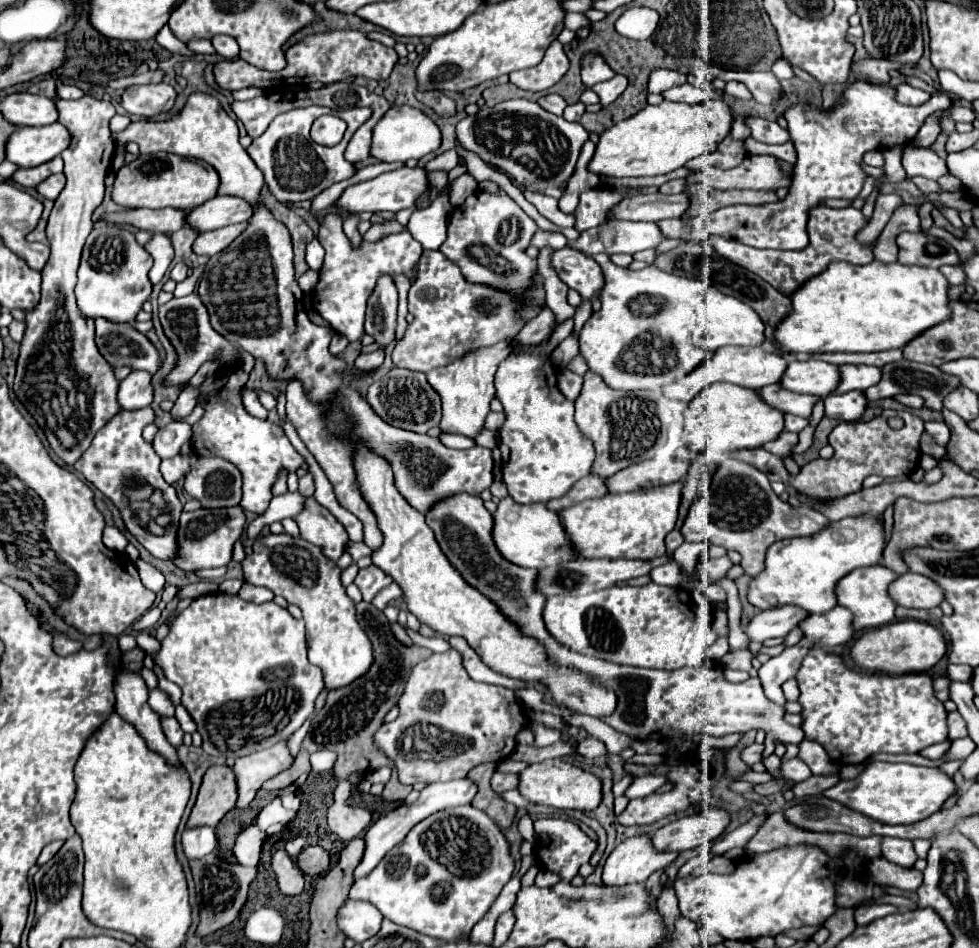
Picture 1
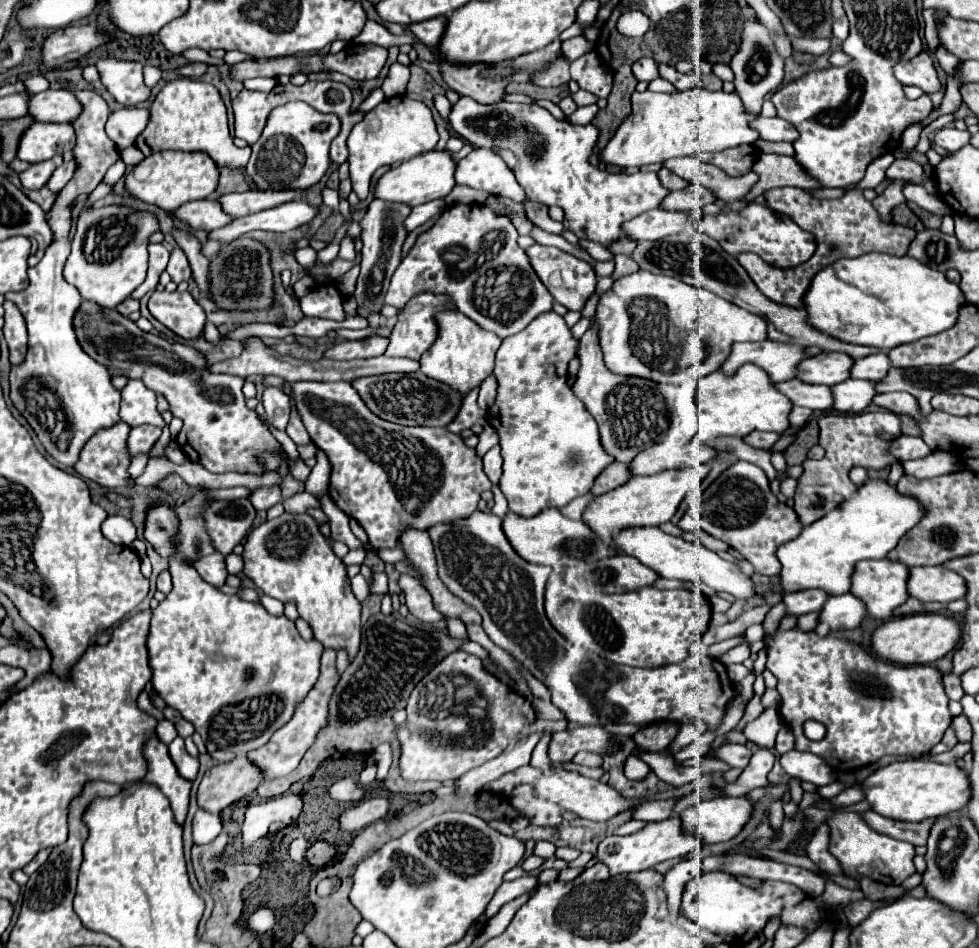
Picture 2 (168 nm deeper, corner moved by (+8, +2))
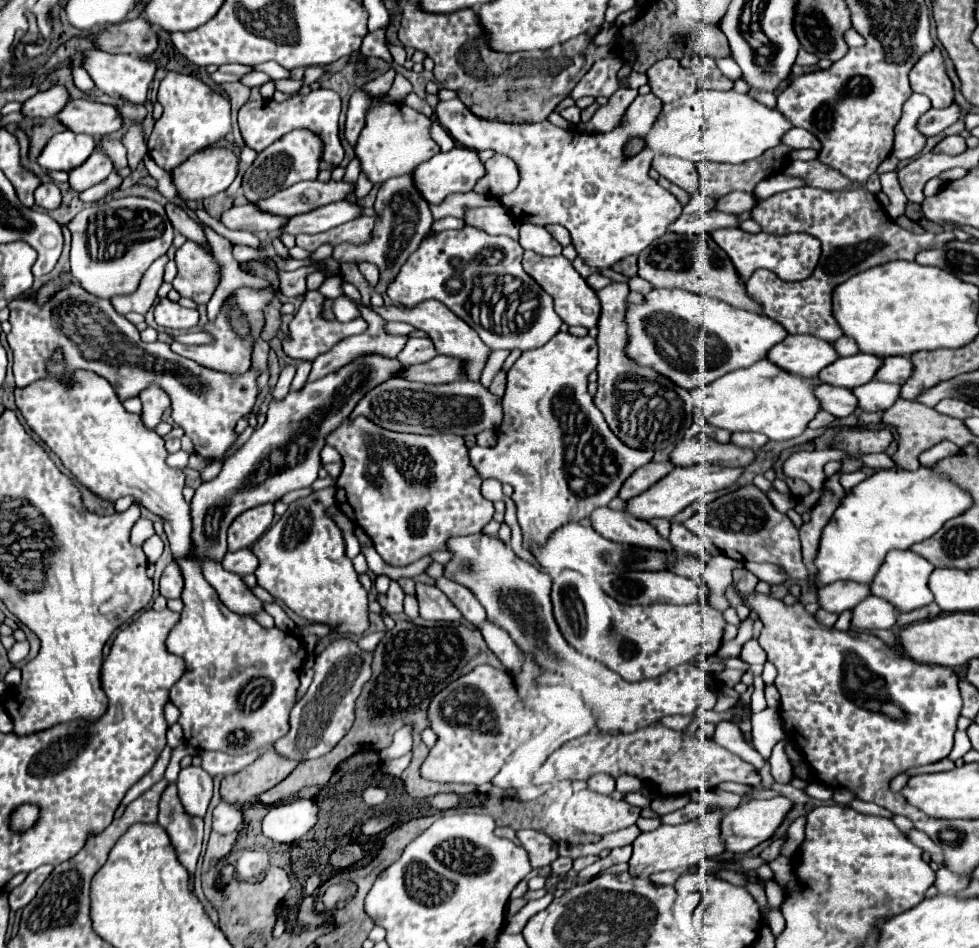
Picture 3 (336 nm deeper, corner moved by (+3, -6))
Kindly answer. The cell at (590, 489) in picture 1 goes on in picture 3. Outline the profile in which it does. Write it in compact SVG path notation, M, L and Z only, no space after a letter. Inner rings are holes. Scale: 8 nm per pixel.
M650 462L650 464L646 464L646 466L638 468L638 470L624 482L624 486L622 486L622 490L620 490L618 496L628 502L630 498L634 498L634 496L646 492L648 486L656 484L660 478L664 478L666 474L670 474L674 468L676 468L676 466L674 466L672 462Z

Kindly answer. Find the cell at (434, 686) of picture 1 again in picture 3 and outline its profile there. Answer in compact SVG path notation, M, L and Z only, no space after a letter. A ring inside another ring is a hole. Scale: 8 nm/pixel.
M476 666L470 674L460 676L456 682L448 684L444 692L434 696L428 710L428 718L432 722L432 730L438 732L438 744L430 750L430 756L420 768L420 774L428 780L438 782L468 782L468 784L490 782L506 764L506 760L512 756L512 752L526 740L530 740L532 734L532 722L530 722L532 710L526 708L524 702L520 700L512 676L492 666Z

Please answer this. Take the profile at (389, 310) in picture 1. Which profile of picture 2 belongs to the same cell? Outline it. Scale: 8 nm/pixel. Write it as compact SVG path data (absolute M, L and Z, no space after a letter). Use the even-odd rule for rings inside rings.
M373 200L369 204L369 210L365 218L361 220L361 240L363 240L363 258L361 258L361 274L357 278L357 286L353 292L353 298L357 302L357 314L361 318L369 318L373 312L381 312L385 300L383 296L387 294L387 284L391 280L391 274L399 266L399 256L401 256L401 244L405 240L405 230L403 230L403 218L411 212L405 204L389 204L383 200Z

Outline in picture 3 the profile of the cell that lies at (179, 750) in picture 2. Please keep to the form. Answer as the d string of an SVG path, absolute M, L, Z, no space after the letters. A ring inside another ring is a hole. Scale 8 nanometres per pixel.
M188 766L180 770L178 776L178 798L188 816L204 818L208 804L212 800L212 778L196 766Z

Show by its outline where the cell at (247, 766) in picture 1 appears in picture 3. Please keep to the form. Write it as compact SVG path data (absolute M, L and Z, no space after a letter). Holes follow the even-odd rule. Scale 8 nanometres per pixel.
M338 638L328 644L314 664L314 680L306 696L290 712L290 730L274 744L274 750L290 760L310 760L328 754L352 728L354 704L362 692L362 686L372 676L372 652L358 648L350 638Z

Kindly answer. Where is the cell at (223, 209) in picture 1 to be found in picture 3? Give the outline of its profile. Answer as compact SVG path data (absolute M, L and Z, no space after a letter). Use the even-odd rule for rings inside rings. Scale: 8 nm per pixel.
M308 180L308 182L300 182L294 184L286 190L280 190L276 194L272 194L270 198L264 198L260 202L256 202L262 210L266 212L296 212L296 214L304 214L310 212L314 208L326 206L330 202L338 202L344 200L346 196L354 194L356 184L346 182L346 180L328 180L328 182L318 182L318 180Z

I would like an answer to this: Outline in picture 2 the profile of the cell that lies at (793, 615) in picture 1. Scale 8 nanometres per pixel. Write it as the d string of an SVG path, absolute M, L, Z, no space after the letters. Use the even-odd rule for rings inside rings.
M803 590L783 596L783 604L787 606L787 616L803 616L809 612L819 612L827 600L827 594L821 590Z

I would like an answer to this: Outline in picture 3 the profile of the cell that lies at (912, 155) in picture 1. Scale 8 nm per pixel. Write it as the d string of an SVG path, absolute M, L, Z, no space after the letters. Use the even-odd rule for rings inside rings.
M952 104L948 108L942 108L942 110L934 110L930 108L926 114L922 114L918 126L920 126L920 132L926 134L926 136L936 136L940 134L944 128L952 126L958 118L960 118L962 110L958 104Z

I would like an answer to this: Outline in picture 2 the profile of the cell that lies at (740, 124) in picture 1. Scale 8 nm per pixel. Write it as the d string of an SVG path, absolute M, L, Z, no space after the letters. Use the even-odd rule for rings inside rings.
M757 20L755 24L749 22L745 26L743 32L743 42L739 52L735 54L731 68L735 72L735 92L741 96L745 112L751 116L759 116L761 112L761 104L763 104L763 96L775 88L779 88L781 80L783 80L783 60L777 56L775 46L771 42L771 34L769 30Z

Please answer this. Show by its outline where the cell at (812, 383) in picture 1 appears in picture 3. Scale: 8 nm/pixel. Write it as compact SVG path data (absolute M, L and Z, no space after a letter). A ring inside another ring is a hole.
M856 354L848 358L840 358L834 364L826 366L820 370L820 380L826 384L836 384L838 387L856 388L868 383L876 376L880 370L884 358L882 356L872 356L872 354Z

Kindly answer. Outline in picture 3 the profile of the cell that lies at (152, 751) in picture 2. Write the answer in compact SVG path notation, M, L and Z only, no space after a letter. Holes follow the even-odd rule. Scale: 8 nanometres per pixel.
M172 782L164 796L160 798L160 814L158 824L168 832L170 844L180 860L180 864L190 874L190 890L194 890L194 870L196 862L202 850L202 838L204 838L204 824L200 818L192 818L184 812L184 806L180 804L180 798L176 794L176 784Z

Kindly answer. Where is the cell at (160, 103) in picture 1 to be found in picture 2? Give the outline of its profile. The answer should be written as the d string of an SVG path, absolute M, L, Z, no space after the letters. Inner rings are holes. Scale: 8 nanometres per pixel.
M107 58L97 62L97 70L101 82L121 106L133 108L151 96L151 88L143 82L143 66L139 62Z

